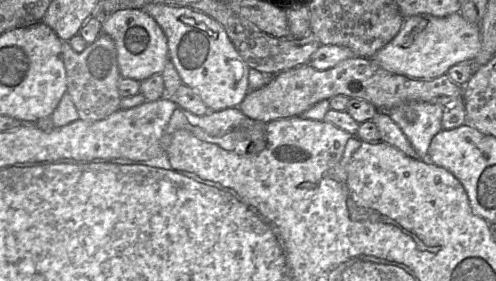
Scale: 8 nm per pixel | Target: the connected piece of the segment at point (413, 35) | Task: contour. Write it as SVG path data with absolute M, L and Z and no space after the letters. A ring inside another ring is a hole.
M459 12L446 17L420 14L405 17L397 35L372 59L390 73L430 80L446 74L450 67L460 62L473 63L480 47L480 24L466 21Z

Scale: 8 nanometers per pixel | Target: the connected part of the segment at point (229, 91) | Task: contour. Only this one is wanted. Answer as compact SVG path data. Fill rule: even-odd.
M148 4L143 9L163 30L168 43L169 61L177 70L182 84L196 91L209 111L239 107L250 91L250 68L222 25L208 15L187 7Z

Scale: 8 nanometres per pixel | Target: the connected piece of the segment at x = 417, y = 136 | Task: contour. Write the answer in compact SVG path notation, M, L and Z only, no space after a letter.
M412 101L387 111L390 118L401 128L420 159L428 159L430 142L442 130L443 106Z

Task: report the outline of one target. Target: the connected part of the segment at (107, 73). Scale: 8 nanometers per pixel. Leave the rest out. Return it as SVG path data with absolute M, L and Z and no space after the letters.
M101 33L81 52L76 52L68 41L62 41L62 53L67 76L66 92L72 98L79 119L99 121L121 108L121 96L118 89L121 75L118 68L116 46L110 36Z

